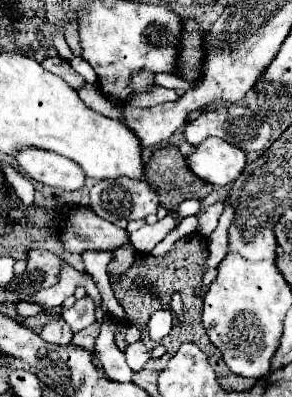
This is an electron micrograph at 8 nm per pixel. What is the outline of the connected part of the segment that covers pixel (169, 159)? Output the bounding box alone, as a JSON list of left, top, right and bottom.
[144,144,212,212]

